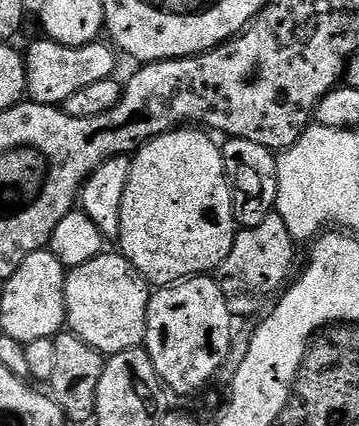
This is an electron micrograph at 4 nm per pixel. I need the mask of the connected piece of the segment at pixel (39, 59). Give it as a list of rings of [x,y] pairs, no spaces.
[[[39,40],[24,53],[28,80],[26,93],[39,105],[63,106],[64,101],[70,99],[70,95],[74,95],[74,91],[82,91],[82,87],[90,87],[94,83],[102,83],[115,74],[112,72],[116,69],[117,54],[107,44],[104,46],[104,43],[93,43],[82,47],[66,47],[56,41]]]

